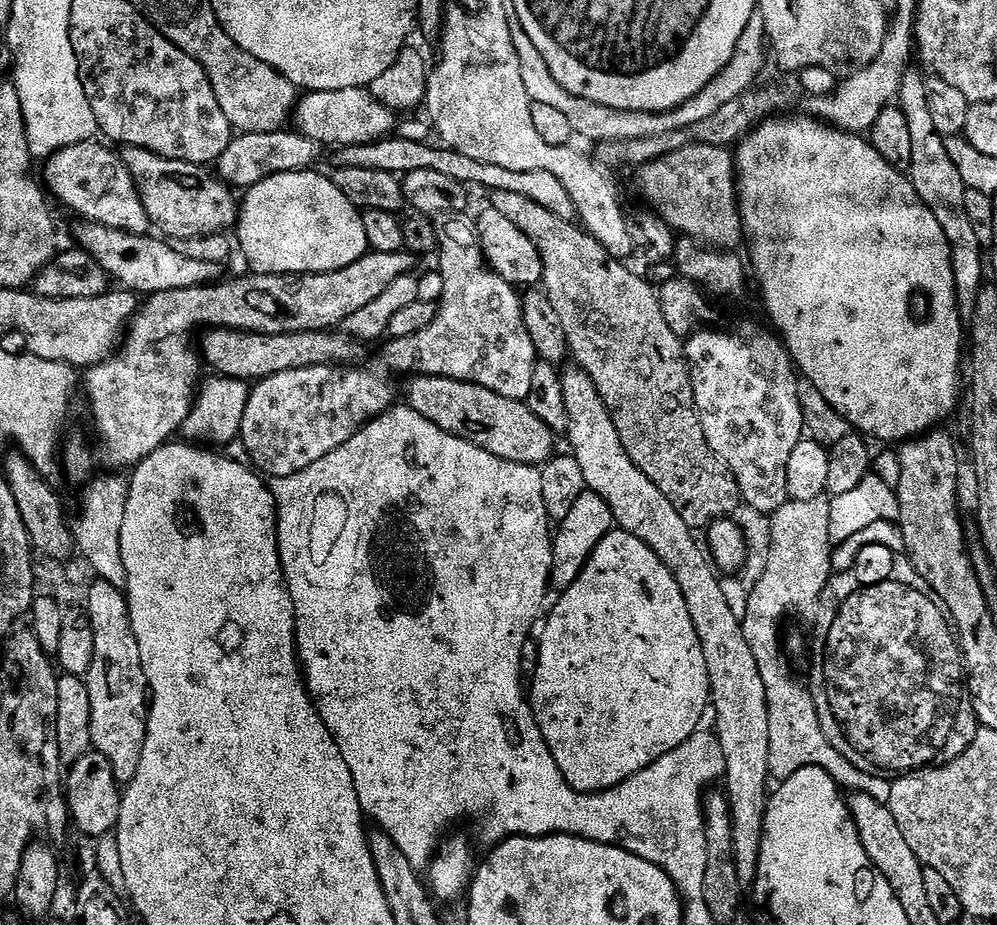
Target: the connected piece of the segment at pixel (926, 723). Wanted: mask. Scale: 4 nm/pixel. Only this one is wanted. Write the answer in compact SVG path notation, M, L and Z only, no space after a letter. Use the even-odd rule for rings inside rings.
M866 546L862 550L862 554L858 554L853 568L845 572L837 572L829 580L826 590L820 595L818 605L820 625L816 628L816 644L820 647L821 658L824 659L824 682L828 694L828 706L837 722L837 724L830 724L830 722L824 724L826 738L830 738L834 750L838 750L838 754L842 754L850 762L854 762L854 766L858 766L858 770L862 770L866 774L889 778L899 778L909 772L918 772L957 760L974 742L978 727L976 711L972 705L972 695L966 691L966 669L960 650L960 641L952 618L948 615L948 607L944 605L942 598L938 598L938 594L934 594L932 588L931 590L920 590L914 584L904 582L904 580L922 579L922 574L918 574L918 570L913 564L904 566L907 560L909 559L904 552L886 550L886 546ZM866 562L884 564L886 570L882 574L878 570L872 570L874 574L858 574L858 572L870 572L870 568L864 566Z

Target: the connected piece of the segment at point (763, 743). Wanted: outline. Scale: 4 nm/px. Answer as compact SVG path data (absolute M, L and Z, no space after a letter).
M565 367L562 372L562 395L566 398L566 410L570 413L570 426L566 439L571 455L576 457L578 466L582 466L582 478L586 478L587 491L601 496L610 506L610 514L615 527L626 534L634 534L638 542L646 542L658 558L674 574L674 582L678 582L678 590L682 590L682 598L686 598L686 610L690 610L690 622L694 622L694 630L698 630L698 642L702 642L702 655L706 658L706 674L708 675L708 691L710 693L710 708L716 711L714 731L720 739L724 755L723 787L726 789L730 814L732 815L732 861L738 870L738 882L742 886L755 885L758 874L758 858L762 850L762 838L766 826L766 810L770 799L770 714L766 702L766 686L762 683L762 674L758 670L758 662L746 642L744 625L734 618L720 585L721 577L714 567L709 553L696 541L697 533L682 522L674 505L634 462L630 462L630 454L626 454L626 446L622 446L622 438L618 438L618 426L614 426L614 418L602 402L602 394L598 394L598 386L590 378L590 374L581 371L579 367Z

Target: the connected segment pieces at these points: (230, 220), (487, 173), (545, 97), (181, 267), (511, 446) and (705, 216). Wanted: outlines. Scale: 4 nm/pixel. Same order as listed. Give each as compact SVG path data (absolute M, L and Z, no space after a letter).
M125 147L122 159L136 183L148 223L169 241L218 236L238 223L238 196L211 167L162 158L145 148Z
M387 136L374 143L335 149L331 153L333 165L336 168L354 166L358 169L386 170L387 173L399 176L414 170L435 170L438 174L446 174L446 178L454 178L454 182L485 188L489 193L511 190L514 194L523 194L526 198L538 202L538 206L550 210L550 214L558 214L558 218L566 218L570 221L577 219L574 198L570 198L566 186L562 186L562 182L558 182L558 178L554 178L554 174L546 170L506 170L506 166L490 166L490 162L478 162L475 158L466 158L466 154L458 154L452 148L443 146L431 148L428 144L410 138L394 137Z
M758 10L746 22L746 30L742 30L742 38L738 38L738 46L734 46L734 54L722 70L711 80L706 87L694 98L674 106L668 112L631 112L630 110L618 110L607 108L601 104L590 102L586 98L578 98L570 94L550 74L550 66L538 54L534 42L530 42L530 34L522 30L513 31L514 46L518 50L518 62L522 66L522 82L526 82L526 94L532 103L542 102L544 105L554 106L561 113L566 114L570 126L573 127L575 135L584 140L596 140L599 145L606 142L622 142L634 138L651 138L657 134L671 134L674 130L683 130L686 126L694 126L705 118L711 118L722 106L734 102L742 94L752 91L757 87L760 75L764 72L764 63L770 60L770 45L766 34L766 18Z
M84 220L76 228L75 243L89 252L108 272L113 281L116 280L121 289L135 292L141 297L153 296L162 290L186 290L197 288L203 284L215 284L225 275L224 264L218 262L202 262L195 258L186 258L186 254L178 254L175 243L156 234L139 236L122 230L114 230L110 226L95 224L92 220Z
M413 376L407 384L407 407L422 414L422 418L434 422L434 426L486 450L486 454L494 454L506 462L543 466L557 451L557 433L552 432L550 426L546 426L546 422L542 422L542 418L538 418L538 414L534 414L534 410L530 410L530 406L525 401L502 398L502 394L494 394L494 390L486 390L486 386L467 384L465 380L455 380L445 376Z
M691 144L690 146L682 146L682 150L674 150L674 154L666 154L662 158L658 158L654 162L643 165L639 169L636 184L640 187L642 195L648 199L647 207L655 212L669 224L676 234L683 234L685 237L693 240L699 240L701 244L715 248L717 250L736 250L745 243L744 223L740 217L740 197L738 195L738 185L736 182L736 157L728 148L719 148L718 146L706 146L705 144Z

